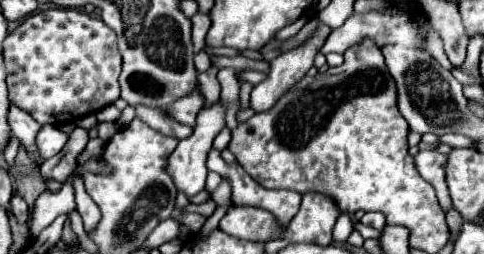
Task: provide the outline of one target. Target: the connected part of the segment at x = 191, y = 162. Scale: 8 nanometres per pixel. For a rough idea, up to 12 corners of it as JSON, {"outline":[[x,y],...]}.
{"outline":[[222,102],[202,108],[192,136],[180,140],[168,170],[176,188],[204,188],[212,140],[226,126]]}

